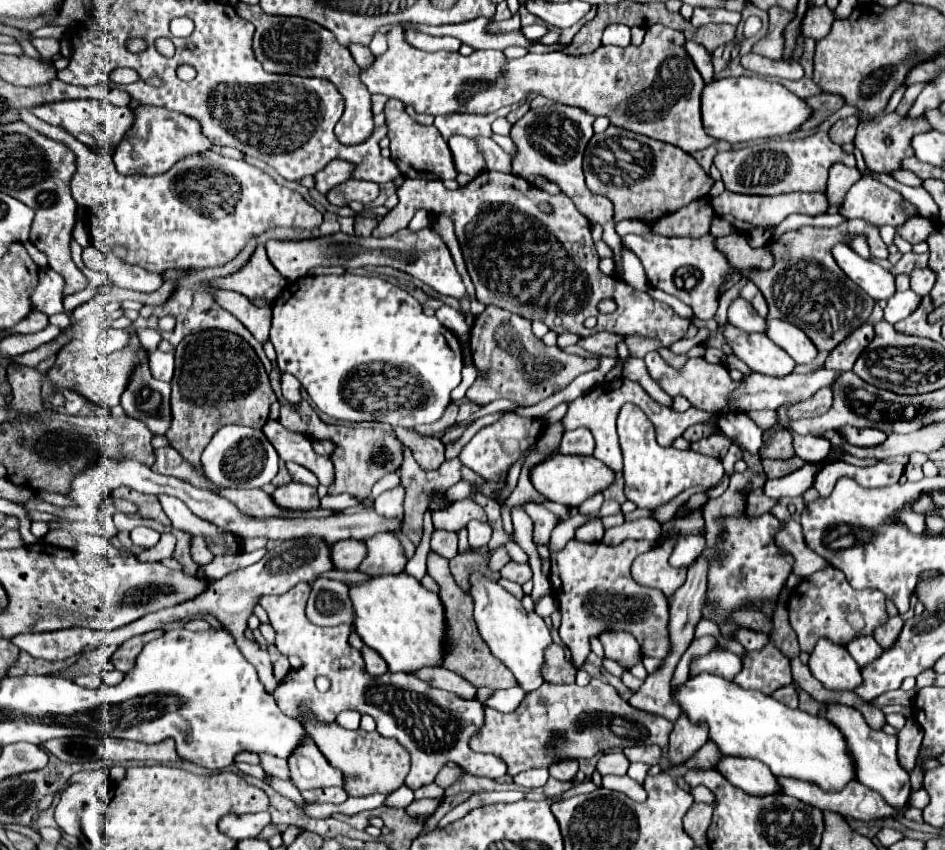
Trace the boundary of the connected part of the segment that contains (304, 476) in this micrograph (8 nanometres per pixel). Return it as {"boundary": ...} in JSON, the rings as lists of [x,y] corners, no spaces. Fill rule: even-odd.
{"boundary":[[[286,462],[286,468],[288,468],[288,472],[290,472],[290,476],[292,476],[294,482],[318,486],[318,478],[316,478],[310,470],[306,470],[304,466],[300,466],[300,464],[296,464],[296,462]]]}

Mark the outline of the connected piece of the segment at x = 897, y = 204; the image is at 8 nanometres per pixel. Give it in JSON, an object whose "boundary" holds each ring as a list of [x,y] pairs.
{"boundary":[[[862,176],[846,194],[840,214],[844,218],[864,218],[876,226],[902,226],[914,214],[906,214],[902,206],[902,194],[880,180]]]}

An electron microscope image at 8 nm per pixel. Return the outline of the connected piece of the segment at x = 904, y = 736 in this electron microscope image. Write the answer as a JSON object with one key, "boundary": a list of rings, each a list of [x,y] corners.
{"boundary":[[[906,720],[906,726],[898,734],[898,760],[908,772],[914,770],[922,738],[924,736],[920,724],[916,720]]]}

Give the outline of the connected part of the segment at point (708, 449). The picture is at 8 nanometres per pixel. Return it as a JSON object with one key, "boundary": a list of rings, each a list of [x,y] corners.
{"boundary":[[[720,434],[720,436],[710,436],[710,438],[702,438],[698,442],[692,442],[690,444],[692,450],[698,450],[698,452],[706,452],[706,456],[718,456],[718,458],[724,458],[724,454],[728,452],[728,440]]]}

